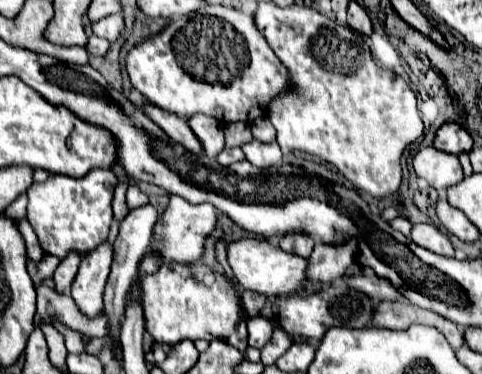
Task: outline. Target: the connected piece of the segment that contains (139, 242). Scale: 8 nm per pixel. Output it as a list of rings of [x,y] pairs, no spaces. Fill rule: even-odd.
[[[151,203],[129,211],[129,213],[127,213],[127,219],[123,219],[121,229],[119,229],[119,235],[117,235],[117,239],[115,239],[115,243],[113,243],[115,255],[113,255],[111,275],[109,275],[109,281],[107,281],[107,287],[105,287],[105,313],[107,313],[107,317],[111,319],[111,339],[113,339],[113,341],[117,341],[117,337],[119,337],[119,325],[121,325],[123,309],[125,309],[125,303],[127,303],[127,293],[129,293],[131,283],[133,283],[135,277],[137,277],[139,261],[143,259],[147,247],[151,245],[157,219],[159,219],[157,209],[155,209]]]

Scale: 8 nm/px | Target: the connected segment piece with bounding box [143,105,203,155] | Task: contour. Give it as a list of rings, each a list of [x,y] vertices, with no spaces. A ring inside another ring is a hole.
[[[145,105],[143,107],[145,115],[155,121],[173,141],[181,143],[183,147],[187,147],[187,151],[195,151],[195,155],[203,155],[203,145],[201,141],[195,137],[195,133],[191,131],[187,119],[179,117],[179,115],[171,115],[169,111],[163,111],[155,105]]]

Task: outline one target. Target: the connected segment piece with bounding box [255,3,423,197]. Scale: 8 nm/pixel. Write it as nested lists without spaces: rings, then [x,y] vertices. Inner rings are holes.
[[[259,3],[255,23],[275,55],[287,67],[289,81],[293,85],[283,95],[277,95],[267,109],[267,117],[277,129],[277,143],[283,155],[301,151],[319,157],[321,161],[335,165],[337,171],[359,191],[365,191],[373,197],[393,195],[399,189],[403,177],[401,155],[405,147],[417,141],[423,133],[417,95],[409,83],[401,75],[381,69],[375,63],[365,35],[351,31],[347,25],[337,25],[313,7],[277,7],[275,3]]]

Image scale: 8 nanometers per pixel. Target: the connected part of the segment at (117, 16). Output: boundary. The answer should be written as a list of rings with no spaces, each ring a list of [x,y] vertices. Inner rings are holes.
[[[113,13],[103,17],[101,21],[91,23],[91,29],[97,37],[105,37],[107,41],[117,41],[125,29],[125,21],[123,21],[123,13]]]

